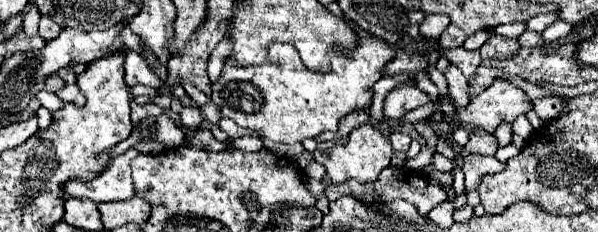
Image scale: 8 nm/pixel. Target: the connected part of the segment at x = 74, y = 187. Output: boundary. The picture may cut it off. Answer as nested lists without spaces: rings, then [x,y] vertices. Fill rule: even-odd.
[[[130,148],[126,154],[110,160],[108,168],[102,170],[94,180],[70,180],[62,186],[62,200],[68,198],[90,198],[92,202],[126,200],[134,196],[134,186],[130,178],[130,162],[140,152]]]

